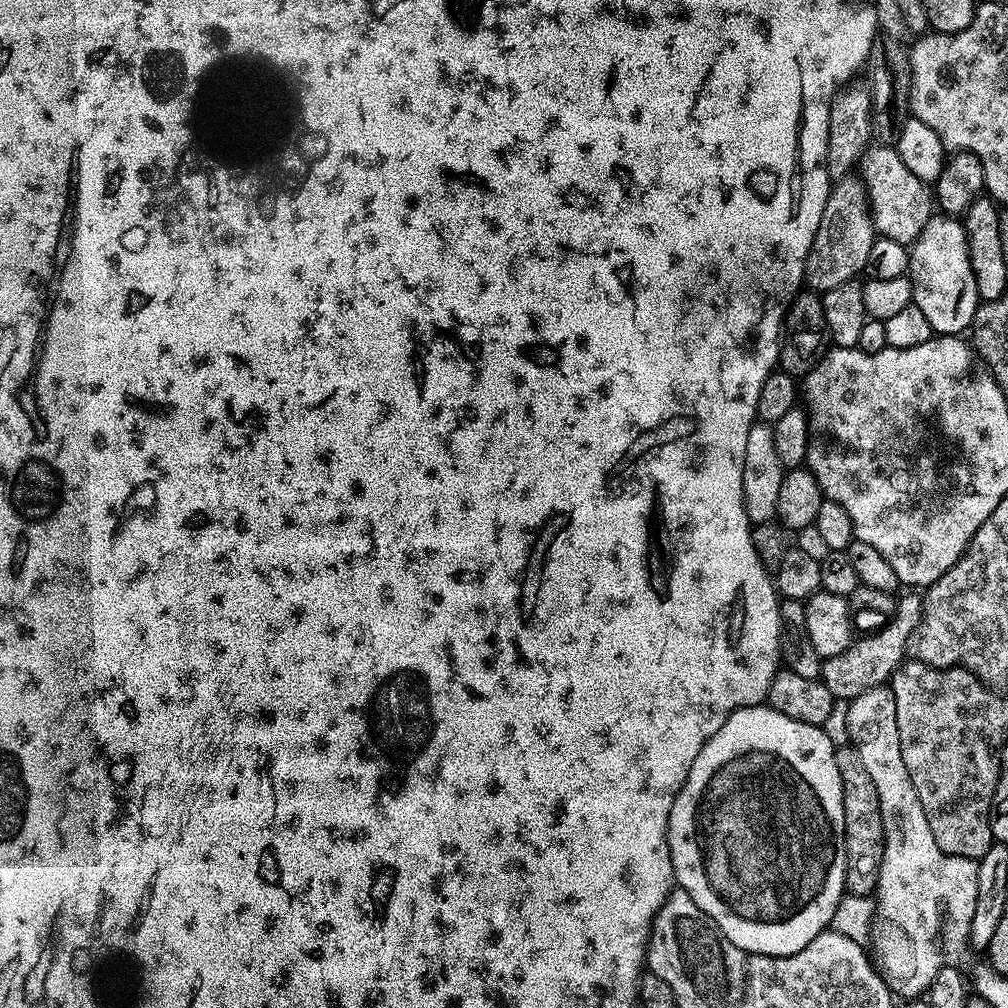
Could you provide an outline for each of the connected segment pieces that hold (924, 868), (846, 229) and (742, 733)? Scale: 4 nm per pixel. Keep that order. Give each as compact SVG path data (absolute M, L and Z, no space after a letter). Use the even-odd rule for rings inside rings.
M891 687L866 690L866 694L858 694L858 698L847 701L847 706L848 739L851 747L858 750L878 790L878 806L882 810L884 827L884 853L874 893L876 918L870 944L880 955L878 968L890 991L897 997L920 998L931 988L938 970L959 965L959 960L970 952L974 902L978 898L978 863L961 856L946 855L938 842L934 842L934 834L930 834L930 824L926 822L918 794L914 794L910 774L906 774L906 762L902 762L896 700L892 697Z
M849 174L831 185L826 198L826 210L822 210L822 222L814 238L814 246L804 262L804 278L809 289L815 290L819 284L828 284L831 288L842 286L842 282L855 280L866 269L866 258L870 258L870 246L878 238L872 225L872 213L868 199L868 186L859 175Z
M756 704L752 708L740 708L698 750L698 758L694 758L694 766L690 766L690 774L678 794L674 798L674 806L670 810L668 823L668 845L672 859L672 875L675 883L718 926L718 930L734 946L738 946L746 954L753 956L789 956L798 954L820 932L831 925L834 910L840 899L846 895L844 875L846 874L846 850L844 849L844 807L842 806L842 778L838 778L836 765L837 745L826 738L823 727L819 724L794 722L794 718L786 718L786 714L778 714L778 710L764 704Z

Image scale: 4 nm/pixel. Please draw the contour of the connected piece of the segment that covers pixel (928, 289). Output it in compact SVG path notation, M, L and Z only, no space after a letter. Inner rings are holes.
M945 214L933 215L910 246L907 275L912 282L913 301L918 310L926 314L933 333L955 336L971 329L972 319L982 301L970 266L968 235L959 219Z

